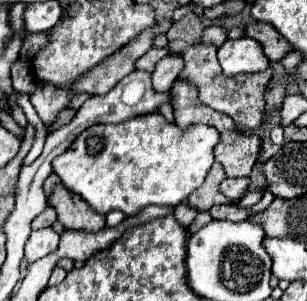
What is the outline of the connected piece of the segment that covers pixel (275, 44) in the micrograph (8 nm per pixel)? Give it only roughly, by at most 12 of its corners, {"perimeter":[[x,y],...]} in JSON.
{"perimeter":[[249,23],[245,35],[263,45],[269,61],[291,51],[289,43],[267,23]]}

